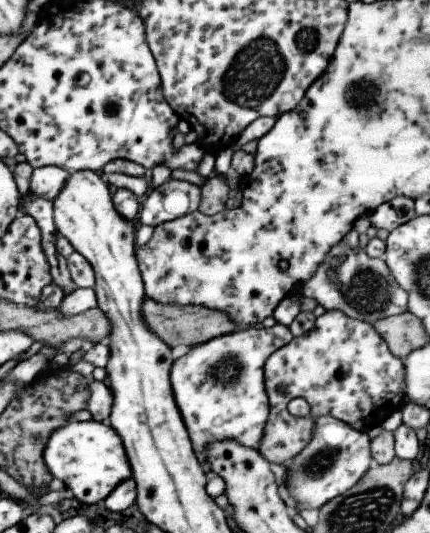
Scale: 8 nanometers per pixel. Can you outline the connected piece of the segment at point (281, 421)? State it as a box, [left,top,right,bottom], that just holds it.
[258,310,406,465]

